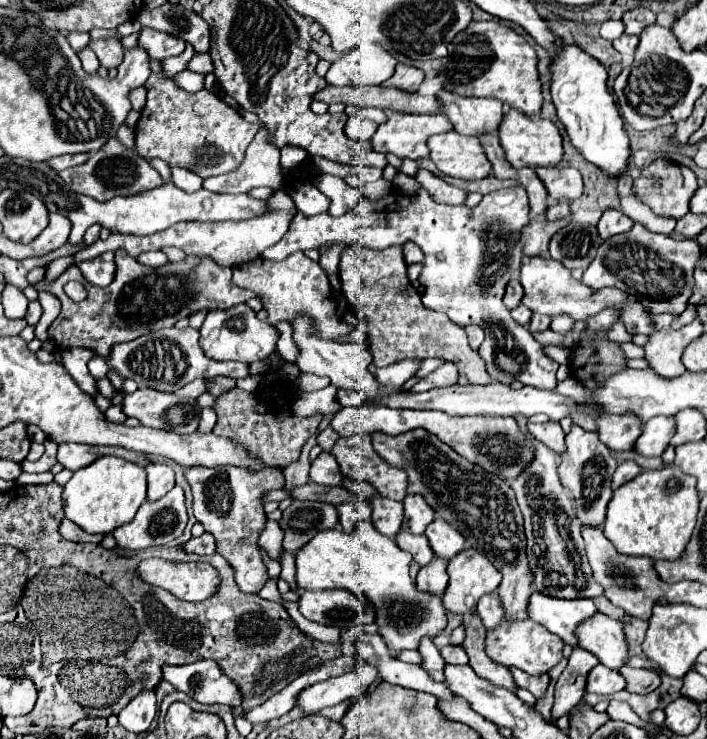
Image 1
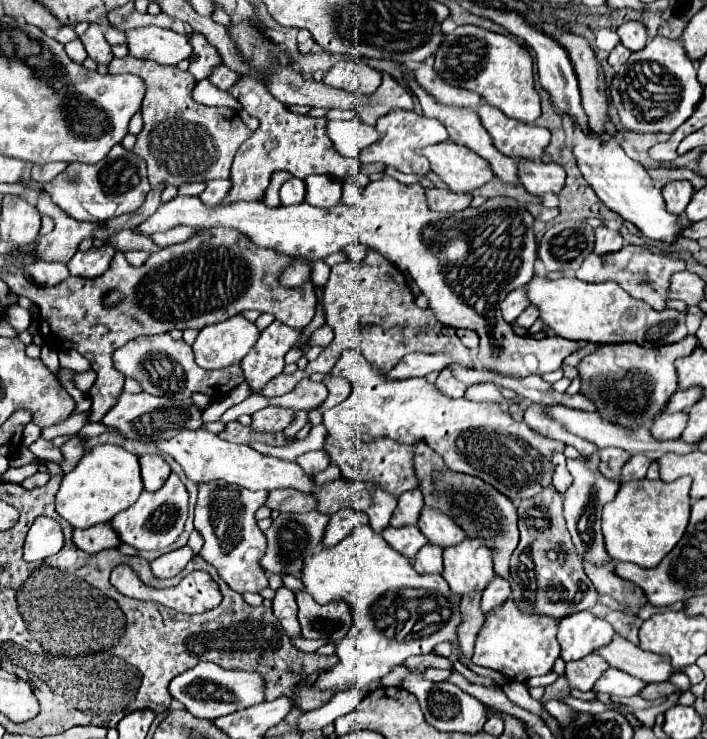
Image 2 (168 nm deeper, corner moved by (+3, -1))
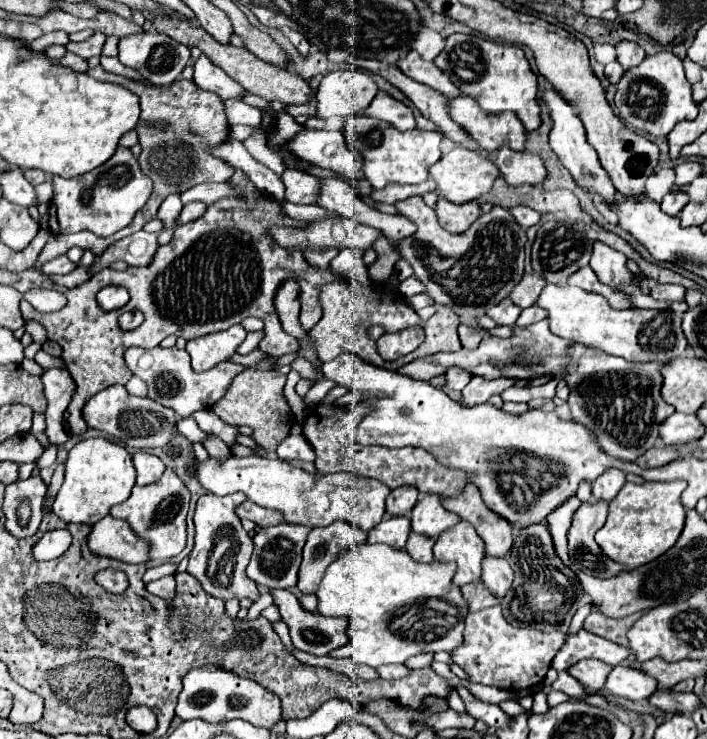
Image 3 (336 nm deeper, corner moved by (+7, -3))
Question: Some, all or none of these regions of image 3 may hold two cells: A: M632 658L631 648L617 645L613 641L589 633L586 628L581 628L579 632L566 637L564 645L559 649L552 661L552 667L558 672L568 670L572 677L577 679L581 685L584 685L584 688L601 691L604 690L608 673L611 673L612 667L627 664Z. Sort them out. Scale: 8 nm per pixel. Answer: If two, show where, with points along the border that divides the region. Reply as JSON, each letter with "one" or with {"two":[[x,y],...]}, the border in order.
{"A":{"two":[[611,668],[603,660],[587,657],[574,662],[568,669]]}}

